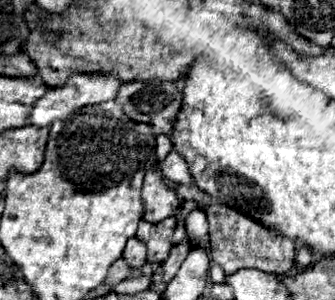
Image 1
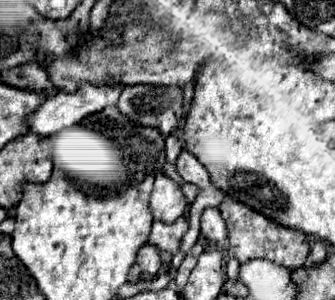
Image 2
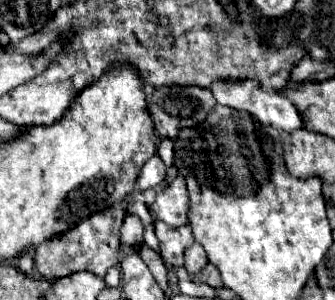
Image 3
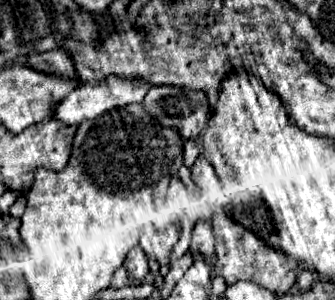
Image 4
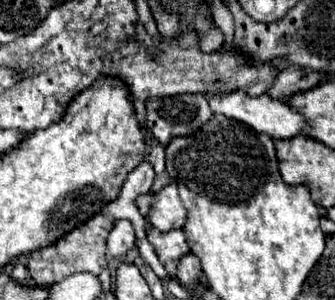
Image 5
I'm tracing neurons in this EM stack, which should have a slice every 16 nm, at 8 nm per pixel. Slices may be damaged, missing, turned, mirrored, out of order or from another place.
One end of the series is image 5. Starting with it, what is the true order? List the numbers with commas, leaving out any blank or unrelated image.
5, 2, 4, 3, 1

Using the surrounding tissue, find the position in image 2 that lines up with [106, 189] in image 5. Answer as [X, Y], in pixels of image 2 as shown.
[225, 176]

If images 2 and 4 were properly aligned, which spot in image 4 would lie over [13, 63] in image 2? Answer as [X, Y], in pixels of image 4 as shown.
[43, 49]

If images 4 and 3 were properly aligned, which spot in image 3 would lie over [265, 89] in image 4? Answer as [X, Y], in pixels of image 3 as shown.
[96, 84]

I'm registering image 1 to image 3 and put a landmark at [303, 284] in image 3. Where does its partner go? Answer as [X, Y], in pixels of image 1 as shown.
[26, 280]

